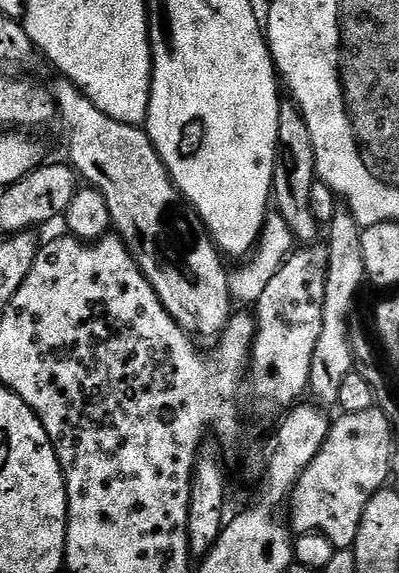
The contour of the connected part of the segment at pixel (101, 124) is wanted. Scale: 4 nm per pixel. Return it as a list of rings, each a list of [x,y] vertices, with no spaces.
[[[59,78],[56,81],[53,97],[58,123],[63,123],[64,130],[68,132],[66,159],[70,167],[74,168],[82,179],[84,176],[87,179],[84,181],[105,198],[105,206],[109,206],[111,215],[111,228],[127,247],[135,265],[142,270],[143,277],[150,282],[161,306],[165,306],[173,322],[177,322],[177,326],[192,338],[214,341],[222,335],[223,327],[233,314],[229,272],[227,268],[223,269],[225,262],[219,250],[201,231],[188,205],[181,199],[178,188],[172,182],[167,167],[159,156],[159,151],[151,145],[150,136],[142,127],[117,122],[101,114],[101,110],[97,110],[97,106],[93,106],[93,102],[89,102],[89,98],[70,80]]]

